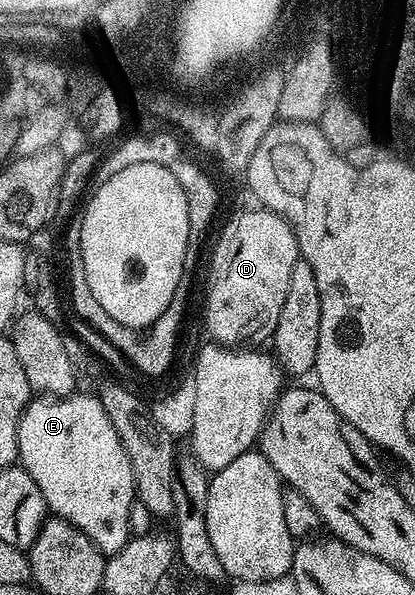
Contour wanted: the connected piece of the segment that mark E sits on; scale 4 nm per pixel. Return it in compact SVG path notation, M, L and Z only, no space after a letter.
M97 394L31 398L18 426L18 458L21 467L36 481L51 516L76 525L107 556L124 549L132 537L130 510L136 502L134 474L128 453Z

